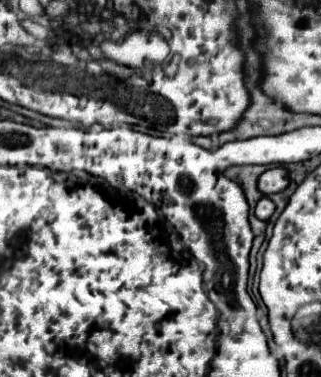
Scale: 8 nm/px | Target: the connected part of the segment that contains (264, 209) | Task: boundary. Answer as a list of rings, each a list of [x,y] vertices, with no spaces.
[[[262,197],[256,205],[256,217],[260,221],[268,221],[268,217],[274,213],[274,203],[268,197]]]

